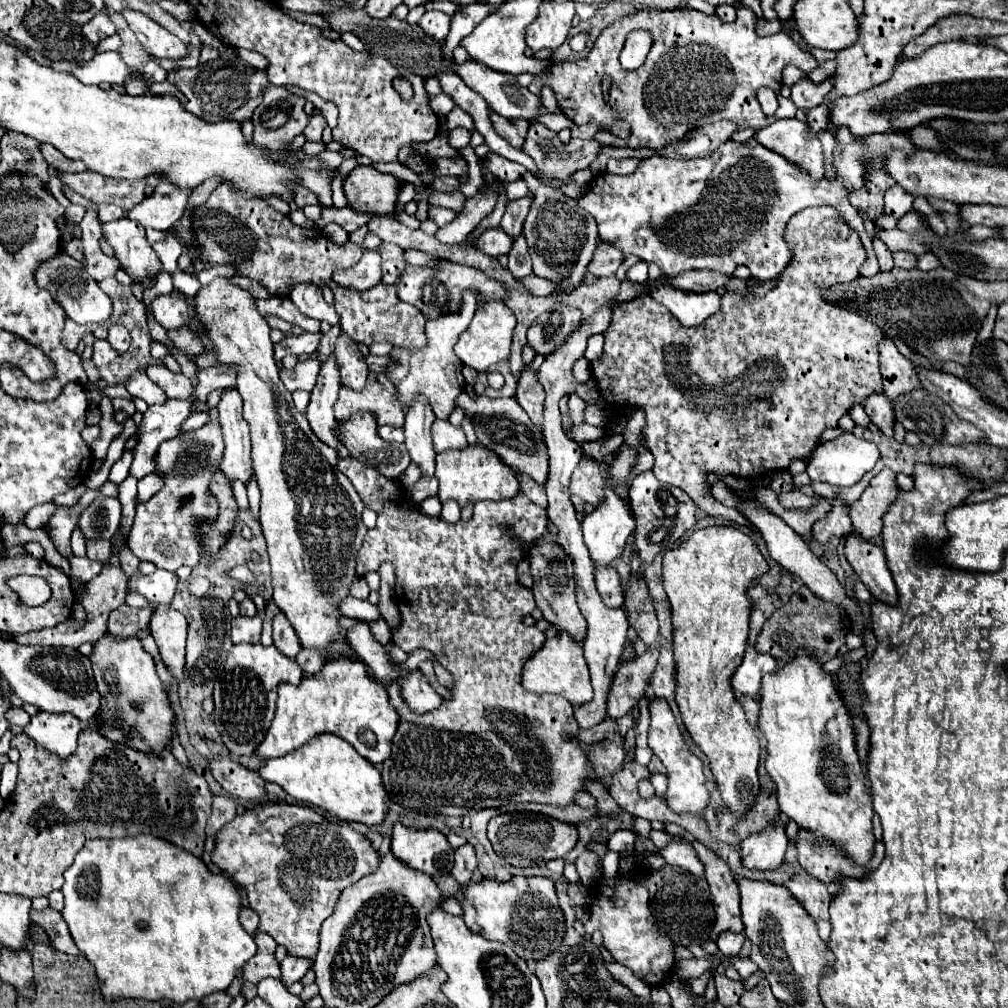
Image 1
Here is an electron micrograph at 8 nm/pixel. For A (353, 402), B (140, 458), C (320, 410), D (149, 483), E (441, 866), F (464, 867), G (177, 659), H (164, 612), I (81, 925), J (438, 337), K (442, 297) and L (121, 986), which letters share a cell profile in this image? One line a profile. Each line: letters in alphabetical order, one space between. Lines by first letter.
A
B
C
D
E
F
G H
I L
J
K

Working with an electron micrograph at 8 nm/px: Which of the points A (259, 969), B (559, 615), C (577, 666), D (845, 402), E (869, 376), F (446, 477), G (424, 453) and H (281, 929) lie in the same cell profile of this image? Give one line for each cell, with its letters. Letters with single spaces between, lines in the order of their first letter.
A
B
C
D E
F
G
H

